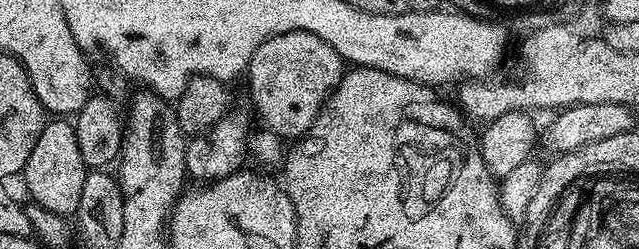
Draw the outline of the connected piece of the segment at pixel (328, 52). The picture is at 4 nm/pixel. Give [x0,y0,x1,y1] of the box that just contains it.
[245,30,345,140]

